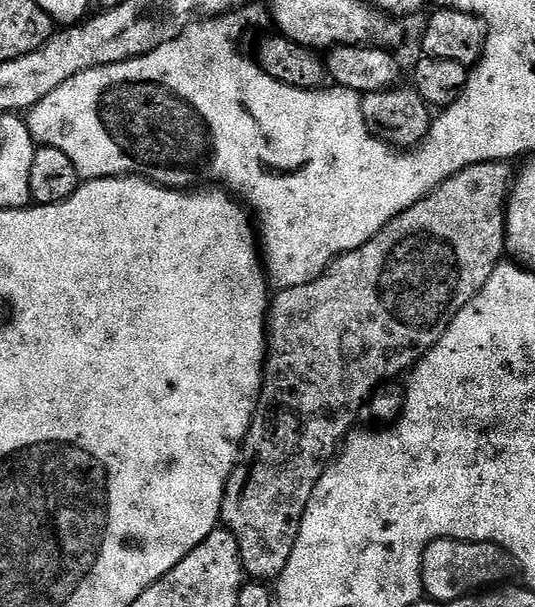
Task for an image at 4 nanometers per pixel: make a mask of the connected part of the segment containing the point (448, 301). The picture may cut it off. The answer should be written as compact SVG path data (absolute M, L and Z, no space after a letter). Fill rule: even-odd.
M504 161L464 167L464 171L440 183L427 197L408 207L408 211L396 215L396 219L389 221L375 237L368 239L364 247L356 247L356 251L348 251L338 256L319 277L312 279L312 283L304 283L304 287L278 289L273 294L266 314L266 363L262 366L262 389L258 392L258 401L254 405L254 418L250 420L250 430L246 432L246 438L242 441L240 450L242 482L239 483L235 495L234 492L233 495L228 495L222 504L221 522L236 539L238 554L242 560L242 571L247 578L258 583L270 583L282 574L292 555L292 547L296 547L296 539L302 516L308 507L308 499L320 475L324 475L324 471L334 460L342 442L359 424L357 423L358 412L361 409L363 412L372 394L381 386L378 385L381 381L390 381L393 377L401 378L409 374L414 364L438 342L440 335L444 335L452 319L456 319L456 315L462 312L462 308L481 291L484 283L492 279L492 271L496 271L496 267L503 264L506 253L506 203L510 200L512 184L510 168L511 166Z

